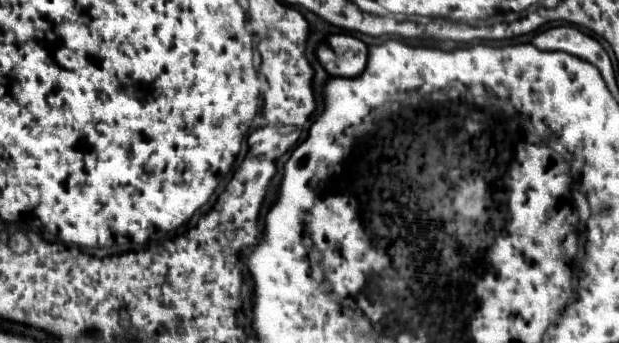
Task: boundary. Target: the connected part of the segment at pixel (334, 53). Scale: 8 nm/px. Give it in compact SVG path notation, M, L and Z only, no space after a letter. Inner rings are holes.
M333 34L317 50L317 58L331 76L355 78L367 66L369 48L355 36Z

